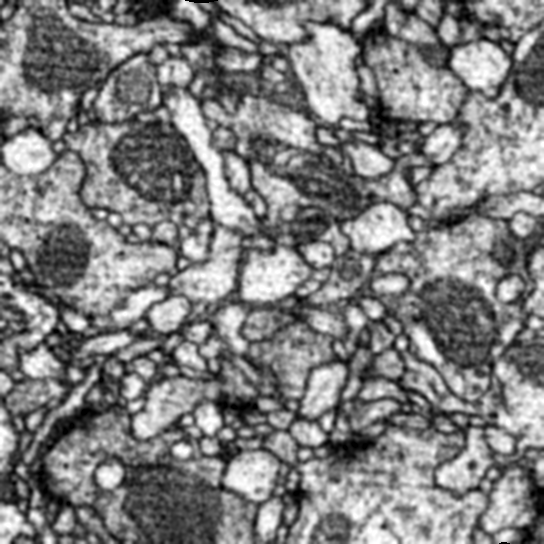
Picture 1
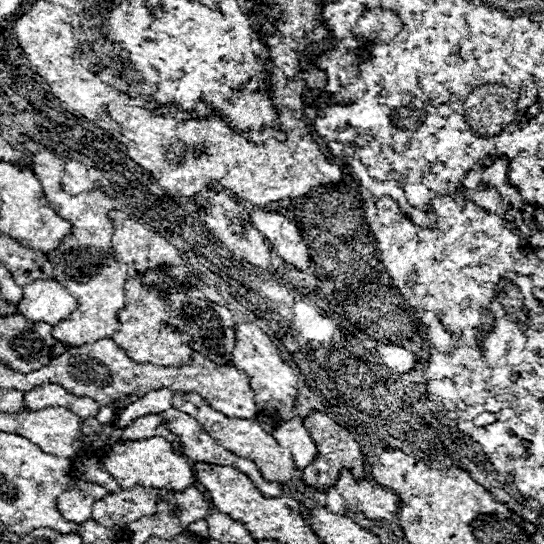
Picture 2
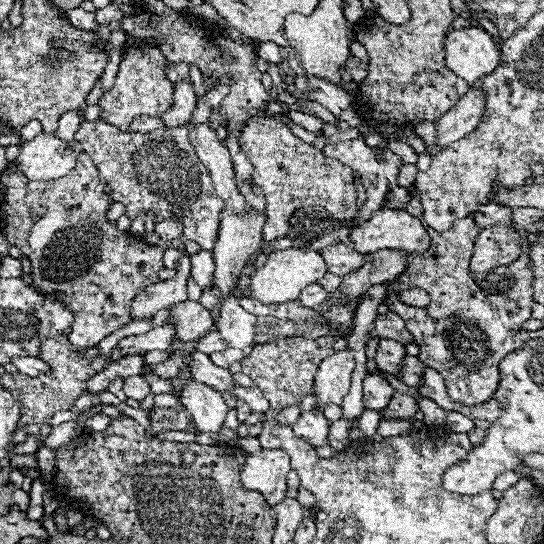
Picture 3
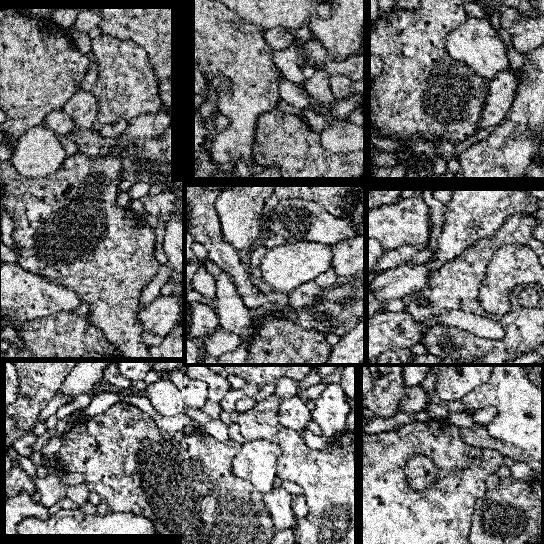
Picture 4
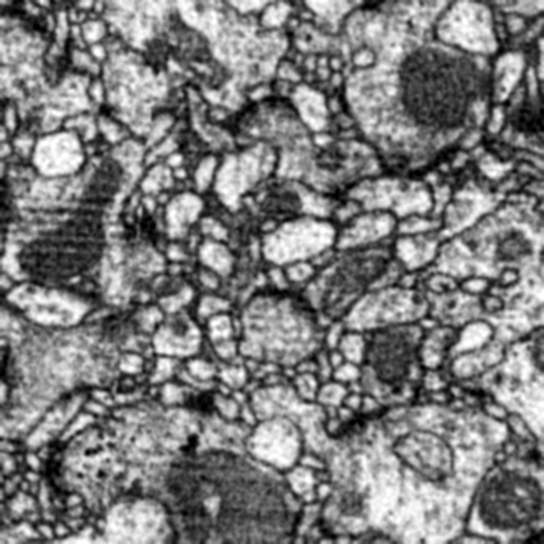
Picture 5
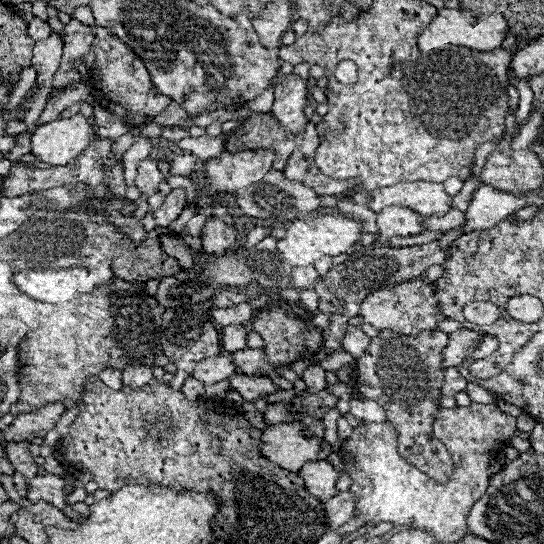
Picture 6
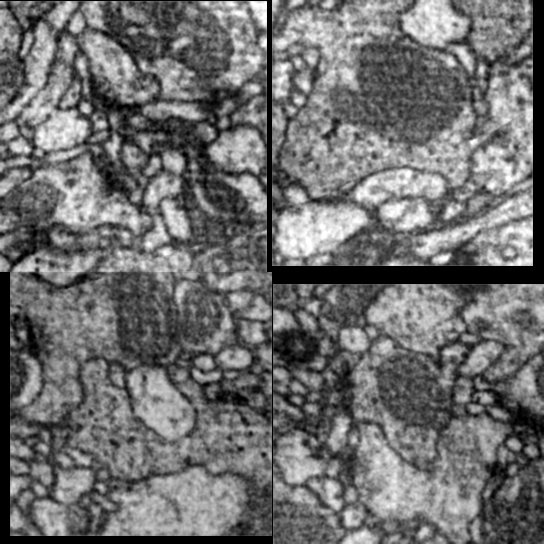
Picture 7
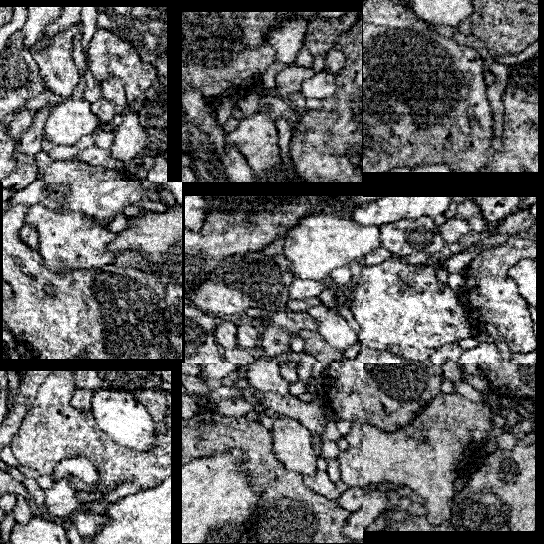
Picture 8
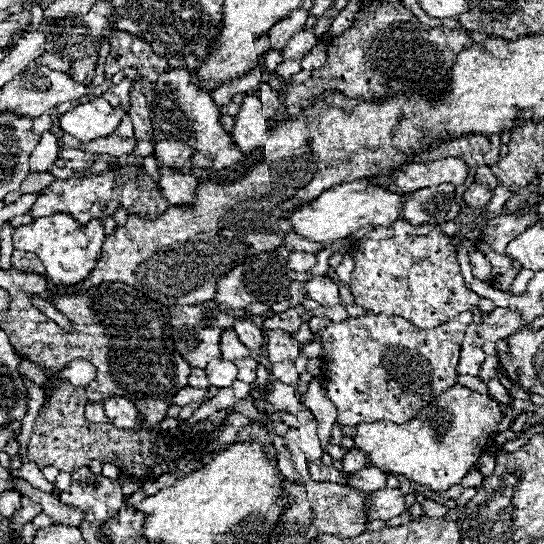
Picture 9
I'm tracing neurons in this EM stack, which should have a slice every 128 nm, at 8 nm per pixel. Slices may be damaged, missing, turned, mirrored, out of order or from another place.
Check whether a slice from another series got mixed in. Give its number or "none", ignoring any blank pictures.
2

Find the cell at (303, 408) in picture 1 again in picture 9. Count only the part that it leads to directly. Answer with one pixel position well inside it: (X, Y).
(410, 272)

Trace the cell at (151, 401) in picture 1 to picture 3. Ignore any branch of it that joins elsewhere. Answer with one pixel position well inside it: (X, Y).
(166, 420)

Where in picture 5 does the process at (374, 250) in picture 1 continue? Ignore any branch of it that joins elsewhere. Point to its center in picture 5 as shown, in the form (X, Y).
(402, 197)

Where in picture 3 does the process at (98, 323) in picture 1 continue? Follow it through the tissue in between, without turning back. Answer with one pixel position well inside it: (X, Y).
(162, 296)

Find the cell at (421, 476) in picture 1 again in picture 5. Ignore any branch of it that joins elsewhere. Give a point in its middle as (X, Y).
(376, 492)

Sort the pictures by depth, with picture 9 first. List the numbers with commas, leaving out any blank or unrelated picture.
9, 8, 7, 6, 5, 4, 3, 1

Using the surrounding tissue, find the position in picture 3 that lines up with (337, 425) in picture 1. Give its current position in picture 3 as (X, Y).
(344, 433)

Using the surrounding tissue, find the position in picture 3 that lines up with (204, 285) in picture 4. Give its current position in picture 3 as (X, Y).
(205, 288)

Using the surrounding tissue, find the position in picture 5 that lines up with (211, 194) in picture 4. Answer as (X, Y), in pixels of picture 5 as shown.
(207, 176)

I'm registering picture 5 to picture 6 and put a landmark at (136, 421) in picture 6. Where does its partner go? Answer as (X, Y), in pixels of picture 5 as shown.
(128, 415)

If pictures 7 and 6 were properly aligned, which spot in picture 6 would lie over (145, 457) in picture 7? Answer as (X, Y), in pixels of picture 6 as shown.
(134, 463)

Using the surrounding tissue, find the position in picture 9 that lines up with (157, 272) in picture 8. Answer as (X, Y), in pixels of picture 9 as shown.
(155, 289)

